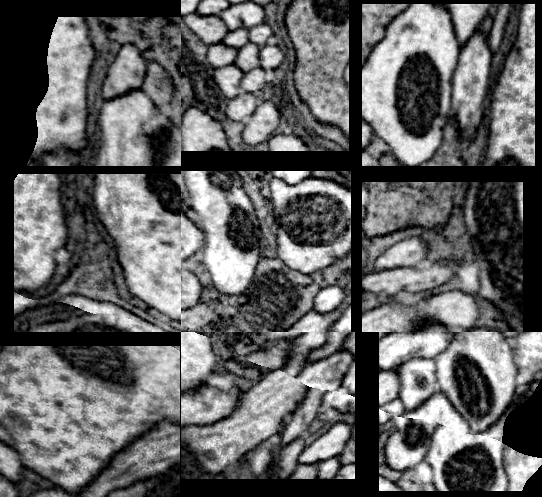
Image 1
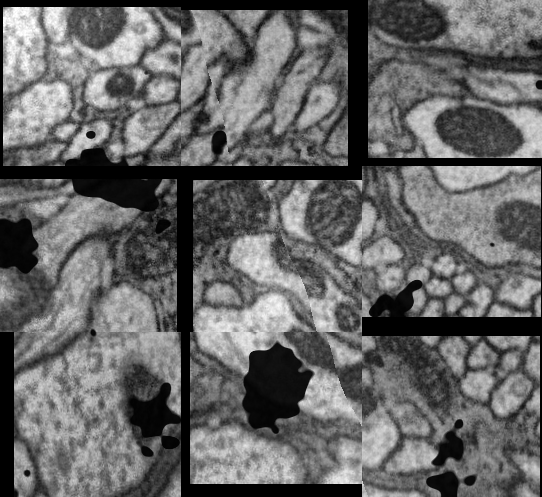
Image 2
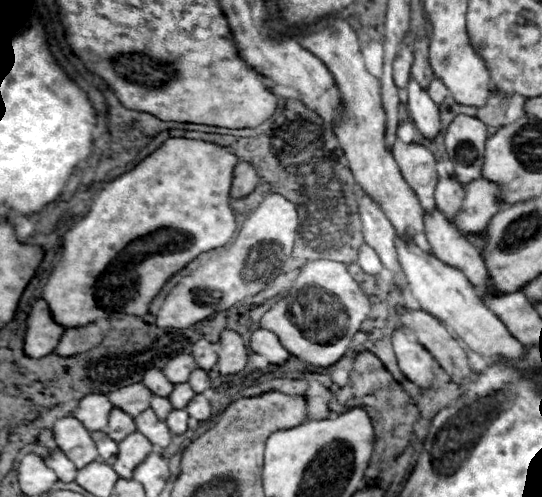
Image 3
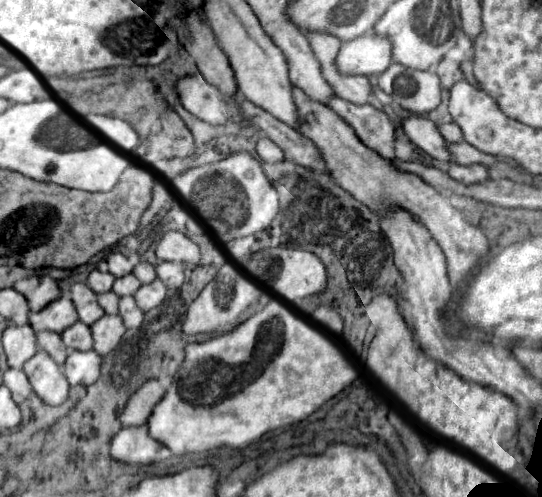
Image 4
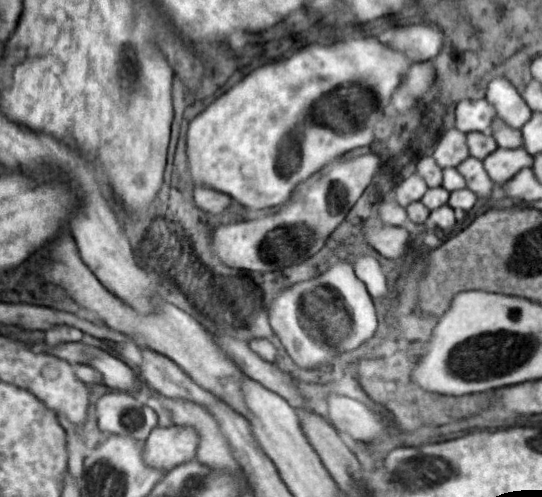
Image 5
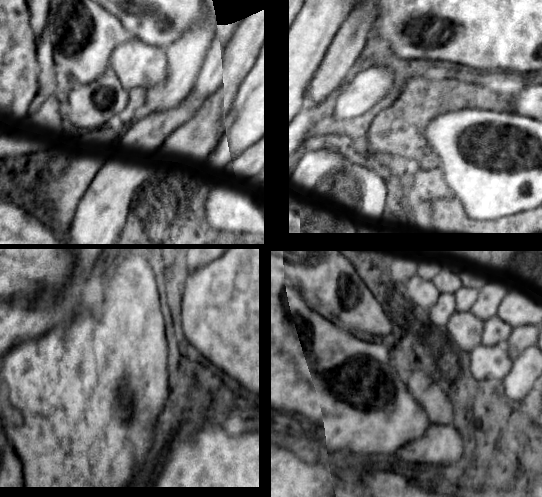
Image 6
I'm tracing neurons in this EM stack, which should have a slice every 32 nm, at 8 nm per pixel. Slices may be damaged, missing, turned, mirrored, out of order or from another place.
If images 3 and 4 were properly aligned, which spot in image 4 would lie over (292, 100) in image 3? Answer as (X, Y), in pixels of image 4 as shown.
(399, 276)

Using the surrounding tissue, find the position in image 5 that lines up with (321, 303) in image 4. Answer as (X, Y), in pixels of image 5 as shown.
(217, 219)

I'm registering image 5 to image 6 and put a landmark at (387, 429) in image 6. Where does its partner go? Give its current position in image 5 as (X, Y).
(371, 60)

